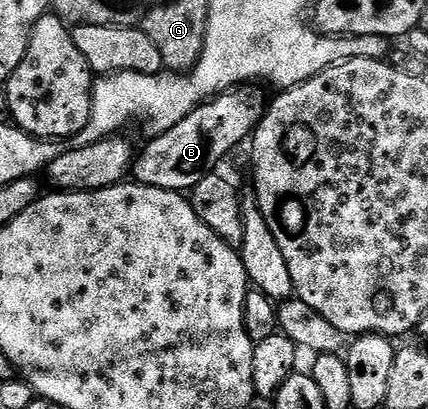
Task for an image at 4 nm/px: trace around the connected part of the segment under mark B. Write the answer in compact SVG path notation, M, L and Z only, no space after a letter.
M244 83L234 89L228 89L226 93L218 94L198 105L189 115L185 115L185 119L181 119L181 123L177 123L177 127L173 127L164 133L154 134L150 138L144 149L138 150L137 156L133 162L133 177L140 185L148 185L149 187L157 187L165 191L173 191L174 193L183 193L197 187L197 183L201 183L201 179L208 177L210 173L216 172L220 168L219 164L226 159L227 153L231 153L239 144L246 142L259 126L260 119L263 118L269 104L268 90L260 87L255 83Z

